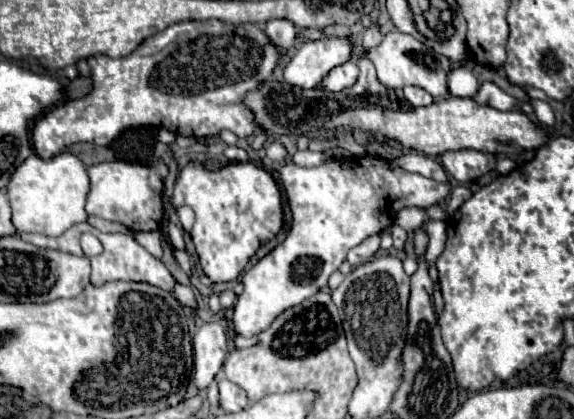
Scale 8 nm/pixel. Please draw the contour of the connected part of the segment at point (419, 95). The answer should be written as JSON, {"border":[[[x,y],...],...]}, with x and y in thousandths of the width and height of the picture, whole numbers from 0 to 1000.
{"border":[[[706,205],[702,220],[706,220],[706,234],[709,234],[720,253],[747,253],[747,248],[758,239],[744,215],[733,215],[733,210],[726,210],[726,205]]]}

